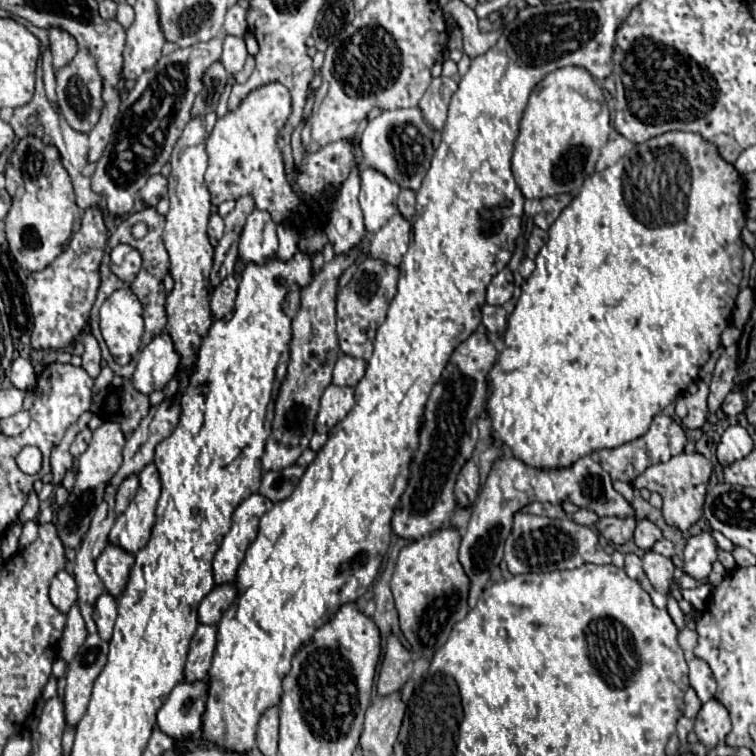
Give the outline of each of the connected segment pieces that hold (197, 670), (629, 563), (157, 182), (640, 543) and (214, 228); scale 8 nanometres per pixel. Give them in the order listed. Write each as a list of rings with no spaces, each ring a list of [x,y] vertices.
[[[199,625],[187,653],[185,663],[185,683],[195,683],[195,679],[205,679],[211,667],[211,659],[215,653],[217,629],[213,625]]]
[[[633,553],[625,555],[625,571],[627,571],[627,575],[631,579],[635,579],[635,581],[643,581],[645,579],[645,573],[643,573],[641,565],[643,563],[641,563],[641,559],[637,555],[633,555]]]
[[[151,175],[151,179],[147,179],[141,191],[141,197],[149,207],[155,207],[165,193],[167,193],[167,179],[163,175]]]
[[[641,519],[637,523],[637,529],[635,529],[635,545],[643,551],[649,551],[653,547],[655,541],[661,539],[661,531],[657,529],[655,523],[651,523],[649,519]]]
[[[211,215],[211,219],[209,219],[209,231],[207,231],[207,235],[209,235],[209,241],[211,241],[211,245],[215,247],[215,243],[223,237],[223,219],[221,219],[221,215]]]

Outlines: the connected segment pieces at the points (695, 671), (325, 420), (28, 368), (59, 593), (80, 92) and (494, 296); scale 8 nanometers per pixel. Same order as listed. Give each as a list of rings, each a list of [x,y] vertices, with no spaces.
[[[693,657],[689,661],[689,683],[697,691],[703,703],[715,695],[715,687],[717,687],[715,677],[711,675],[711,669],[707,667],[707,663],[703,663],[703,659],[699,657]]]
[[[329,385],[321,395],[321,405],[315,421],[317,433],[329,433],[333,425],[337,425],[355,405],[353,389],[351,387],[337,387]]]
[[[17,357],[13,359],[13,365],[11,365],[11,383],[19,389],[25,389],[27,385],[33,385],[35,383],[35,371],[33,371],[33,365],[31,361],[23,359],[23,357]]]
[[[59,571],[55,575],[55,579],[51,581],[49,597],[51,597],[51,603],[61,613],[67,615],[69,609],[71,609],[71,605],[77,601],[77,583],[75,583],[75,579],[67,571]]]
[[[79,49],[75,59],[69,65],[55,71],[55,79],[57,79],[57,99],[59,99],[61,115],[73,129],[89,133],[95,127],[95,123],[99,121],[101,107],[103,107],[103,99],[101,99],[103,83],[97,73],[97,65],[95,65],[93,57],[87,51]]]
[[[505,267],[489,283],[489,287],[487,287],[487,303],[491,303],[491,305],[503,305],[511,297],[513,297],[513,275]]]

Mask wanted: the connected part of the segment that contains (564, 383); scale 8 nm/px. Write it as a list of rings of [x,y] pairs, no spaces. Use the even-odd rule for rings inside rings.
[[[669,131],[669,133],[663,133],[659,143],[655,141],[653,149],[657,149],[659,153],[653,153],[655,157],[655,175],[657,175],[657,183],[655,185],[647,185],[645,193],[641,195],[641,199],[635,199],[633,205],[631,201],[625,199],[625,193],[623,193],[623,175],[625,175],[625,165],[623,161],[615,163],[613,167],[607,167],[605,171],[601,173],[595,173],[591,177],[585,179],[583,183],[583,189],[581,193],[561,211],[559,219],[553,223],[553,227],[549,229],[549,241],[545,243],[545,247],[541,247],[539,255],[537,255],[537,269],[529,275],[529,279],[521,285],[521,297],[513,309],[513,313],[509,315],[509,321],[507,321],[507,329],[505,329],[505,335],[503,335],[503,341],[505,341],[505,349],[499,353],[499,359],[497,363],[491,367],[491,371],[487,373],[487,385],[489,385],[489,397],[485,401],[485,409],[487,409],[487,415],[491,419],[491,427],[493,427],[493,437],[497,441],[501,441],[503,445],[507,445],[513,453],[515,459],[523,461],[525,465],[529,467],[535,467],[535,469],[563,469],[563,467],[571,467],[571,463],[575,463],[575,459],[583,457],[583,455],[589,455],[593,451],[599,451],[599,449],[615,449],[623,443],[629,443],[631,439],[637,439],[639,435],[645,435],[653,417],[665,409],[679,393],[683,393],[699,375],[699,369],[707,363],[707,359],[711,357],[711,353],[719,347],[719,337],[723,333],[723,329],[731,323],[731,311],[735,307],[735,297],[739,293],[739,285],[741,285],[741,279],[743,279],[743,243],[741,243],[741,229],[745,225],[745,205],[743,205],[743,181],[741,181],[741,175],[737,173],[737,169],[723,161],[717,153],[717,147],[707,143],[699,133],[685,133],[685,131]]]

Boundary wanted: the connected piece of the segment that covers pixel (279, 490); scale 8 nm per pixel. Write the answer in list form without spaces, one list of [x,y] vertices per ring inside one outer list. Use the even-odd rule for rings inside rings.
[[[291,465],[281,471],[269,471],[263,475],[263,481],[261,481],[261,487],[257,493],[261,493],[263,497],[267,497],[273,503],[283,501],[283,499],[287,499],[287,495],[291,495],[295,485],[299,483],[303,471],[305,469],[299,465]]]

